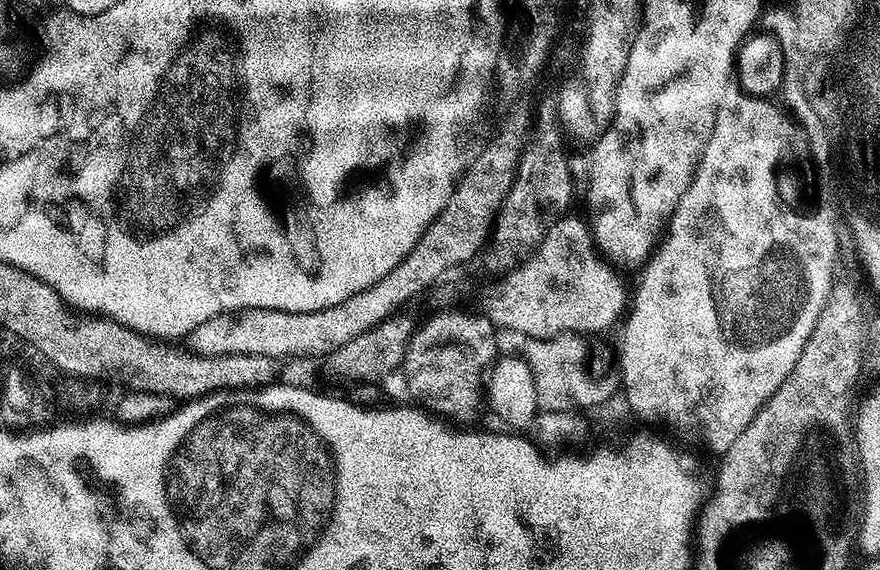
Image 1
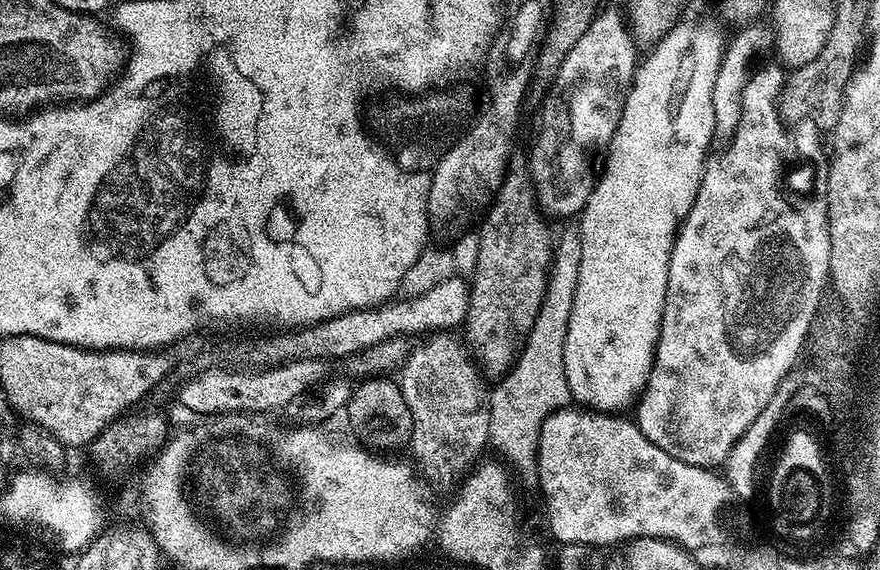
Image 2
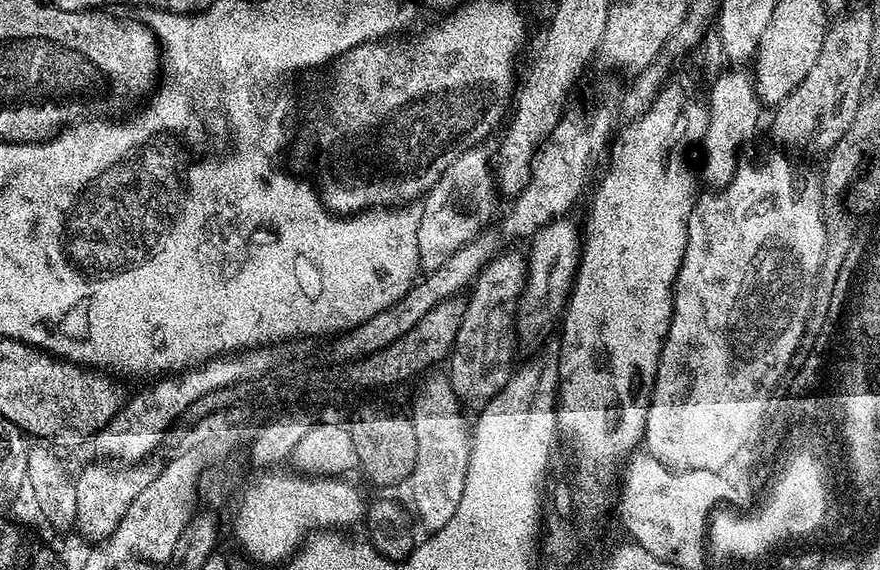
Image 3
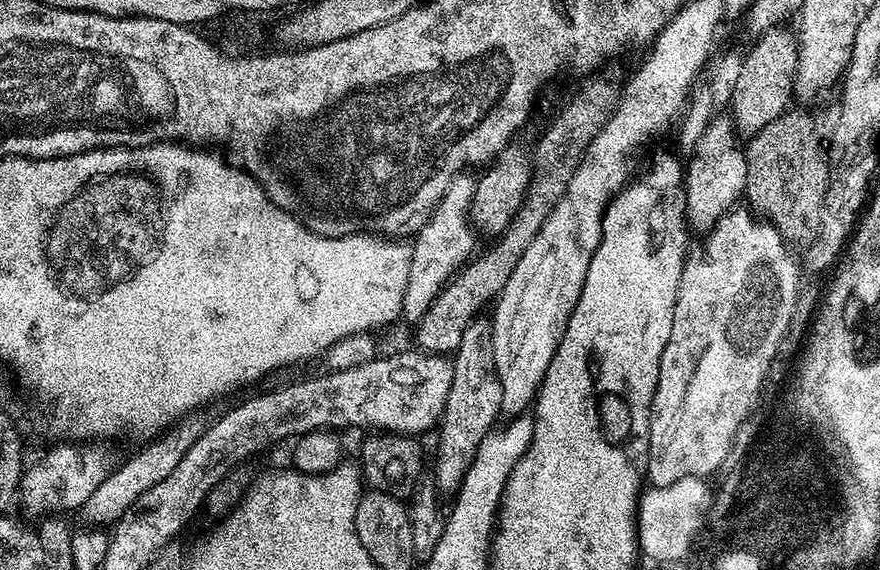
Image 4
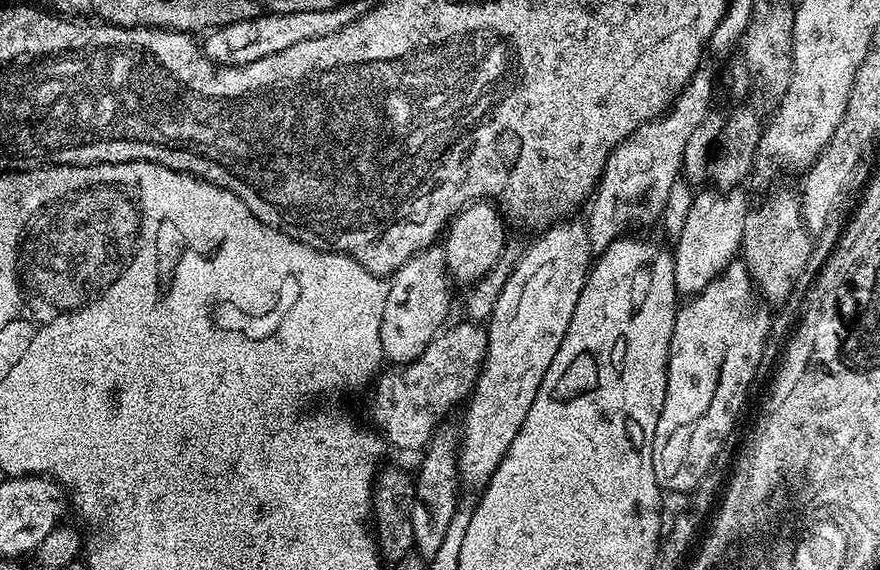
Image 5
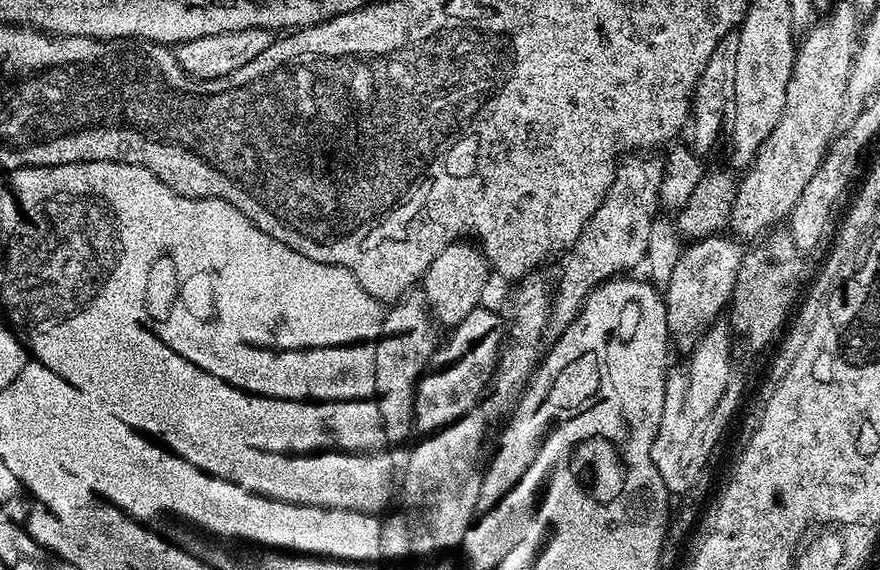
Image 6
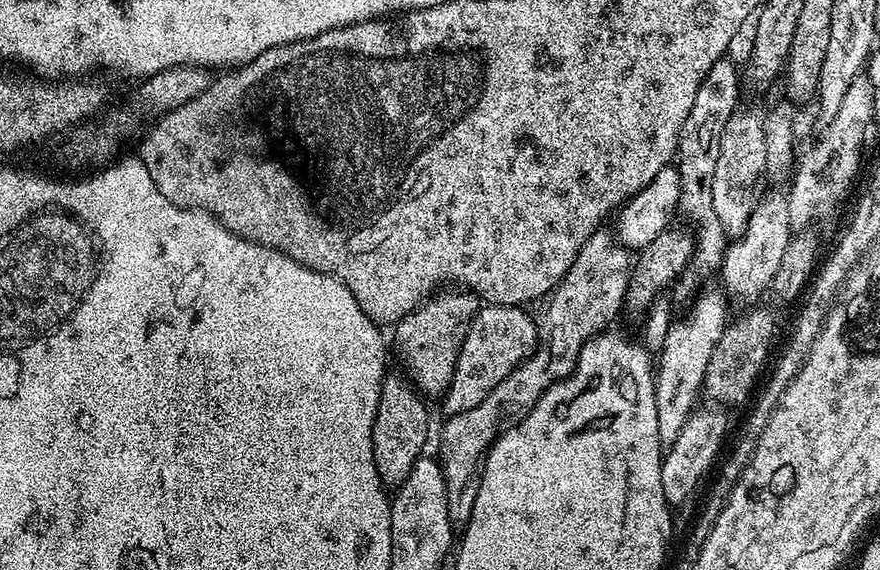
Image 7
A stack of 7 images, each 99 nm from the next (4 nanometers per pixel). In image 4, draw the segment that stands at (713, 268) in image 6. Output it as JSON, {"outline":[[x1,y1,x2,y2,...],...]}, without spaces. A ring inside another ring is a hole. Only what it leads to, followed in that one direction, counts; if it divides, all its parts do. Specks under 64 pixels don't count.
{"outline":[[716,114,708,121,705,132,698,138,692,155,687,157,684,169,684,193,686,194,686,210,684,215,691,227,711,230,718,218,725,216,729,208,737,203,736,199,744,196,748,162,743,151,732,139,738,133,728,114]]}

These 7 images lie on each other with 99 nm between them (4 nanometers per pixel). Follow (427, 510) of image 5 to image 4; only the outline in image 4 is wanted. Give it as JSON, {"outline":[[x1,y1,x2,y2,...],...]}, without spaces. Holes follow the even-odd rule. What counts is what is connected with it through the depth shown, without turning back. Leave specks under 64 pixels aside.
{"outline":[[475,318,470,321,451,357,450,394,446,394,446,406,443,414,440,415,438,425,440,437,436,440,436,465,432,468,432,476,436,479,434,488,437,493,454,494,460,489,466,470,476,457,482,438,486,438,486,434,492,431,497,423,496,416,501,415,502,388,492,353,492,322,488,318,482,319]]}

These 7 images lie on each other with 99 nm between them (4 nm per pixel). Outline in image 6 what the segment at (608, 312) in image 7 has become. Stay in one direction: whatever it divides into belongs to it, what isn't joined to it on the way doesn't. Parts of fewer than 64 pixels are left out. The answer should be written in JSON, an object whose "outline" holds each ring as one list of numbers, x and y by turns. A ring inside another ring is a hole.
{"outline":[[628,154,616,165,614,182,602,198,598,210,586,222,578,242,563,257,559,280,554,286,552,312,548,316,548,332,559,334,573,324,584,309,588,295,607,280,623,277,631,268,639,269,645,240,648,240,649,219,656,216,660,203,660,187,665,161,656,154]]}

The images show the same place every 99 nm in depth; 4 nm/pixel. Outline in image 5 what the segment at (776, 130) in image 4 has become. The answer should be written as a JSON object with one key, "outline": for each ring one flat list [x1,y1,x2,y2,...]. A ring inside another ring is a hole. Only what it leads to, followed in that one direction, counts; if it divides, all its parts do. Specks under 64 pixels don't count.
{"outline":[[795,191,776,192,766,197,757,208,756,205,749,207,740,243,742,259,765,301,780,304,795,290,800,275,808,272,813,243,813,233,804,224,800,197]]}

